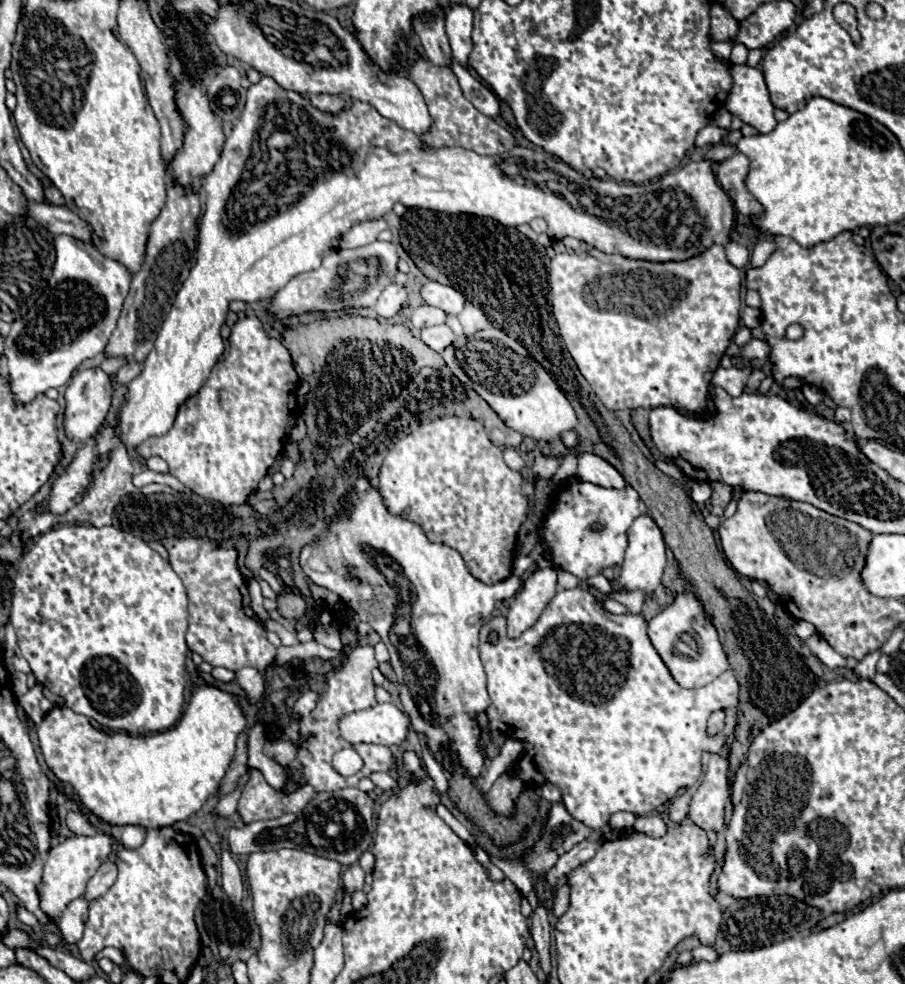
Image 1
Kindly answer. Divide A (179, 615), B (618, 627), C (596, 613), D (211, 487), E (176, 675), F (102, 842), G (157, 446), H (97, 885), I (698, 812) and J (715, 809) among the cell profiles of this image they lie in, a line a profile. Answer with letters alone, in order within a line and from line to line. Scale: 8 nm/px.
A E
B C
D G
F
H
I J

